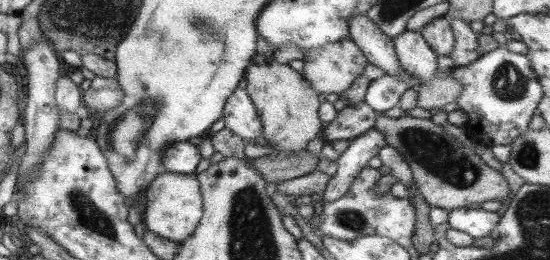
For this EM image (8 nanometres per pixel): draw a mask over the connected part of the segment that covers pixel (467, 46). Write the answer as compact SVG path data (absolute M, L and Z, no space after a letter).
M459 18L449 19L449 27L454 36L453 49L449 58L455 67L460 67L477 60L477 34L469 29L469 24Z

